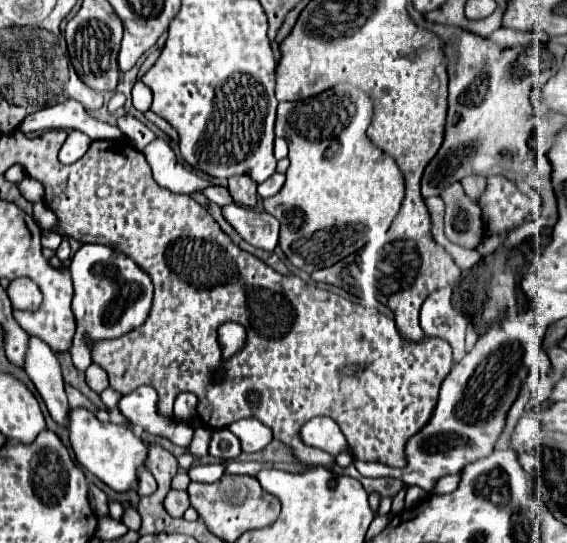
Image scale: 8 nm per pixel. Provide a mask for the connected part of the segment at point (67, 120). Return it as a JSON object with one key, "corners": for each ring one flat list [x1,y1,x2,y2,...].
{"corners":[[66,100,58,106,34,112,28,115,18,126,24,134,50,128,62,128,62,130,80,130,88,134,92,140,118,140,122,138,122,132,118,126,110,126,106,122,94,120,78,102]]}

